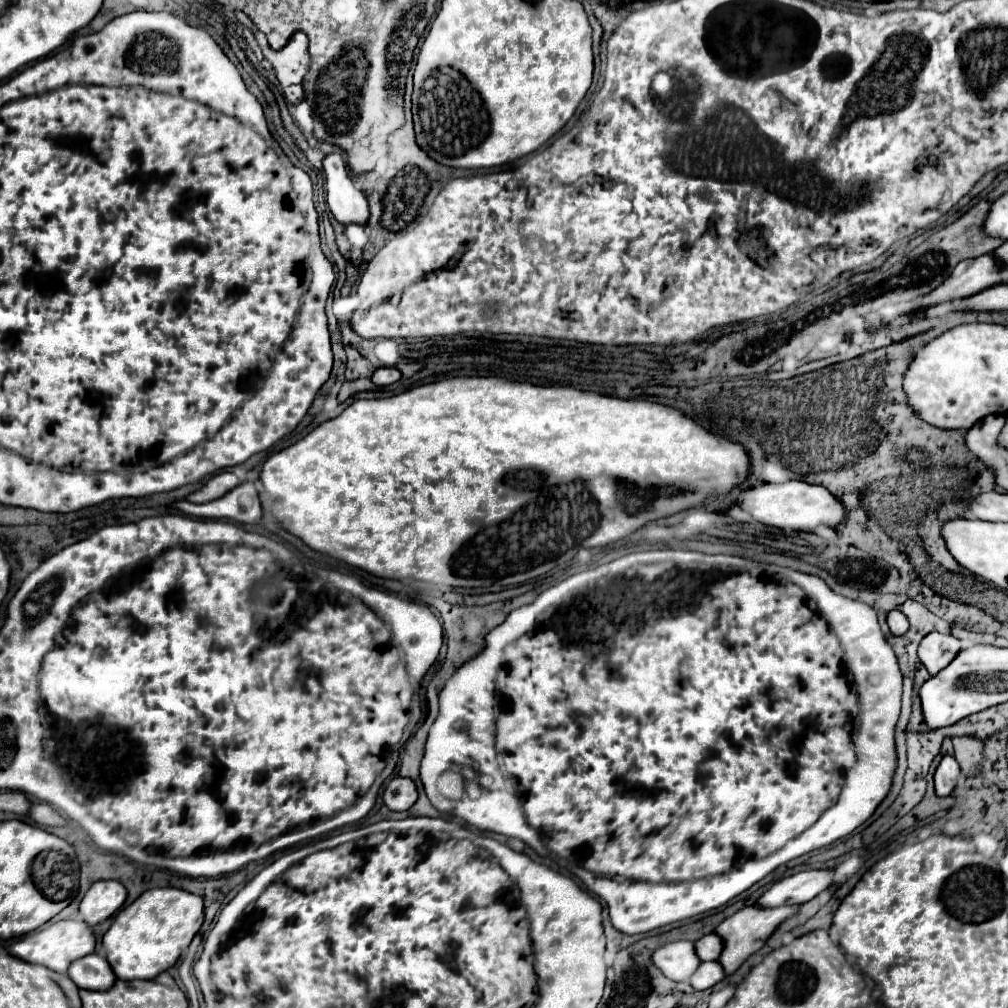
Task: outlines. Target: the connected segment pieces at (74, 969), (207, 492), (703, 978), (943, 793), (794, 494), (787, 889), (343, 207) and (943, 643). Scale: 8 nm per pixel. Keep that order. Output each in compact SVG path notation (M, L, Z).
M91 953L87 957L73 961L67 975L75 981L77 987L93 989L93 991L109 989L117 979L113 969L109 967L107 959L97 955L97 953Z
M221 471L217 475L213 475L201 489L193 491L187 499L191 503L207 503L207 501L213 501L213 499L219 499L223 497L227 491L231 491L235 485L239 485L241 481L229 473L229 471Z
M709 961L709 963L701 963L701 965L699 965L699 969L691 975L689 985L691 985L695 991L705 991L705 989L717 985L723 977L725 977L723 967L721 967L717 961Z
M945 755L935 771L935 791L939 797L947 797L953 793L957 781L959 781L959 775L961 775L961 769L959 769L959 763Z
M787 481L787 483L763 483L757 487L751 487L737 497L737 507L747 511L755 521L771 527L779 527L783 531L805 531L819 525L835 527L843 521L843 505L825 489L819 485L807 485L803 481Z
M831 869L821 871L801 871L797 875L785 877L771 885L759 899L757 907L781 907L781 905L799 905L811 901L815 895L819 895L823 889L827 889L833 881Z
M329 153L323 157L323 173L327 203L335 219L343 225L365 225L369 219L369 203L365 199L365 193L351 179L351 173L339 153Z
M929 633L919 645L919 659L931 675L937 675L961 651L961 641L953 635Z

